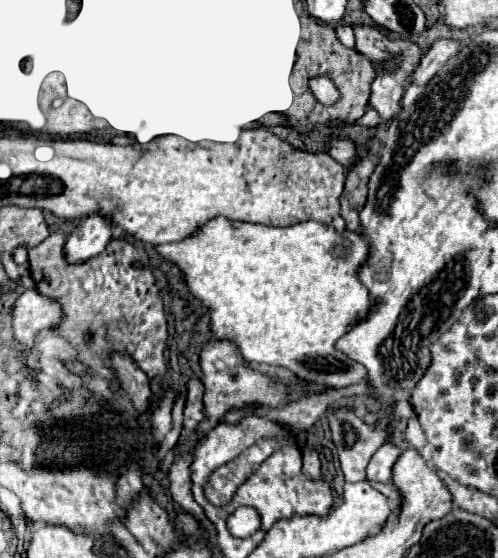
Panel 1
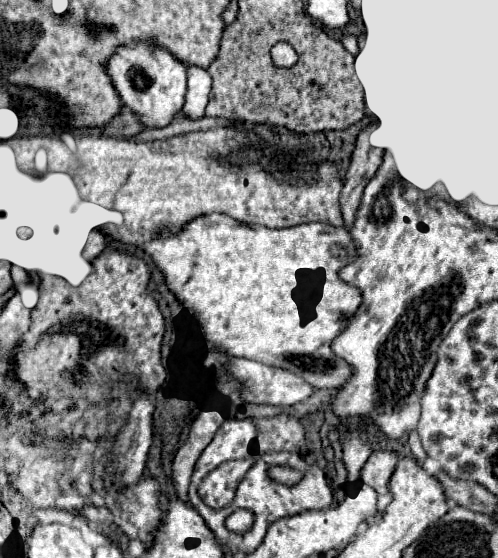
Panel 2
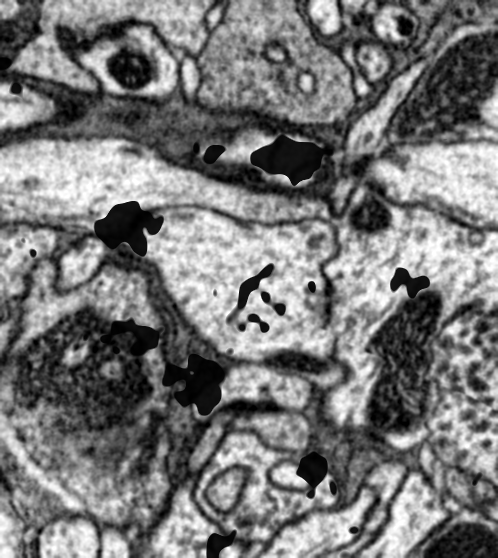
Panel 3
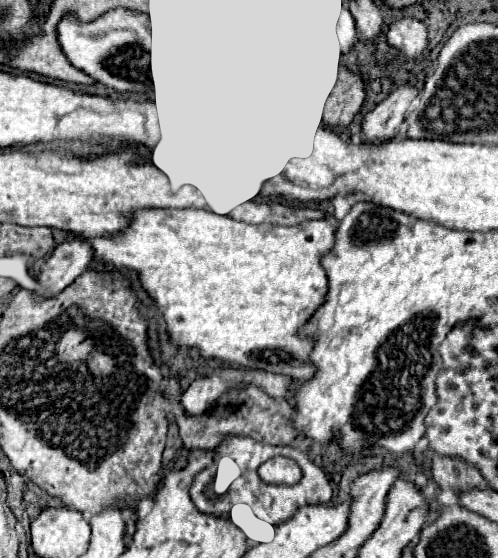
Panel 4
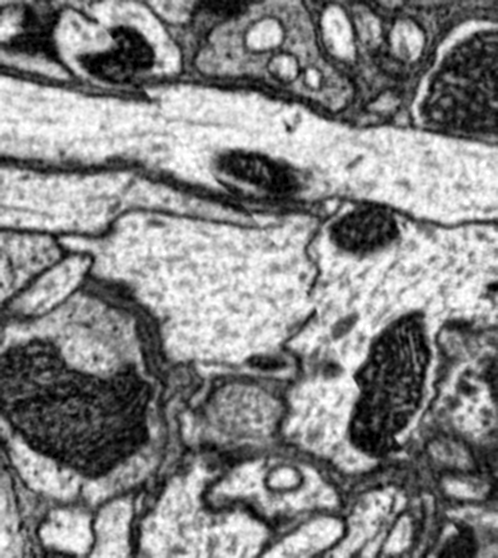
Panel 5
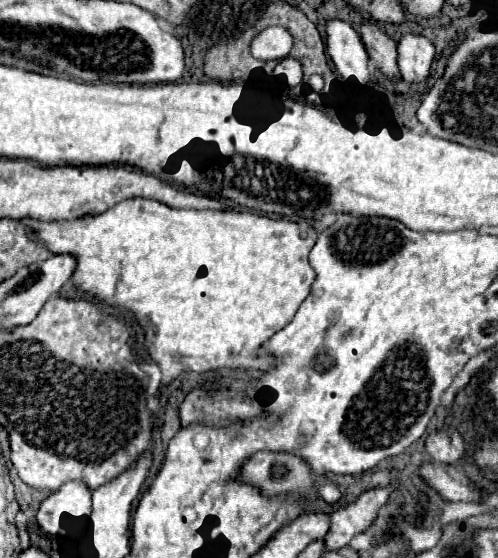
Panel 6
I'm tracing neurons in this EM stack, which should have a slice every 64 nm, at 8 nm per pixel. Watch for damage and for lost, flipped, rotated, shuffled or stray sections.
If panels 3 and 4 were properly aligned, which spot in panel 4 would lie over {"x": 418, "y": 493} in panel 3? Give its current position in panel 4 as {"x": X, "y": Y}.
{"x": 410, "y": 490}

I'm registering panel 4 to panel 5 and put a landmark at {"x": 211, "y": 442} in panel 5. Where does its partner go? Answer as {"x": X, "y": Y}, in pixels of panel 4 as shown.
{"x": 206, "y": 435}

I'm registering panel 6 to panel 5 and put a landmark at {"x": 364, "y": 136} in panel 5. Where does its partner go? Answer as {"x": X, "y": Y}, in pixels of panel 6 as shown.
{"x": 369, "y": 143}

